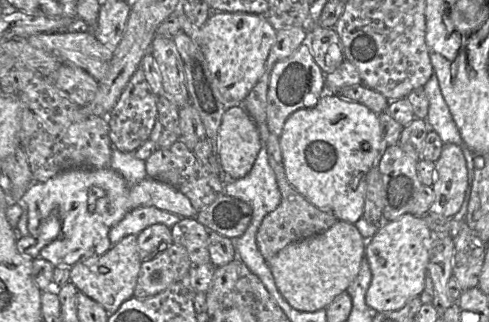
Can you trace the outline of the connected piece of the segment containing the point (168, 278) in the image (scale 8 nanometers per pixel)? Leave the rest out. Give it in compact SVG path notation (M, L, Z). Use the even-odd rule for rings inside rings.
M171 244L154 259L142 262L134 297L146 299L161 293L188 274L191 267L192 263L186 249Z

